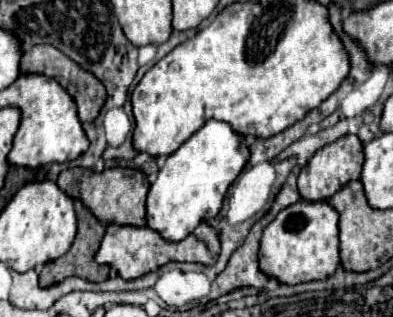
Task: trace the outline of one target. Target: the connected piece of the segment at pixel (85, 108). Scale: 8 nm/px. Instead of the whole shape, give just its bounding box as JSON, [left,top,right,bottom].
[20,44,106,122]

